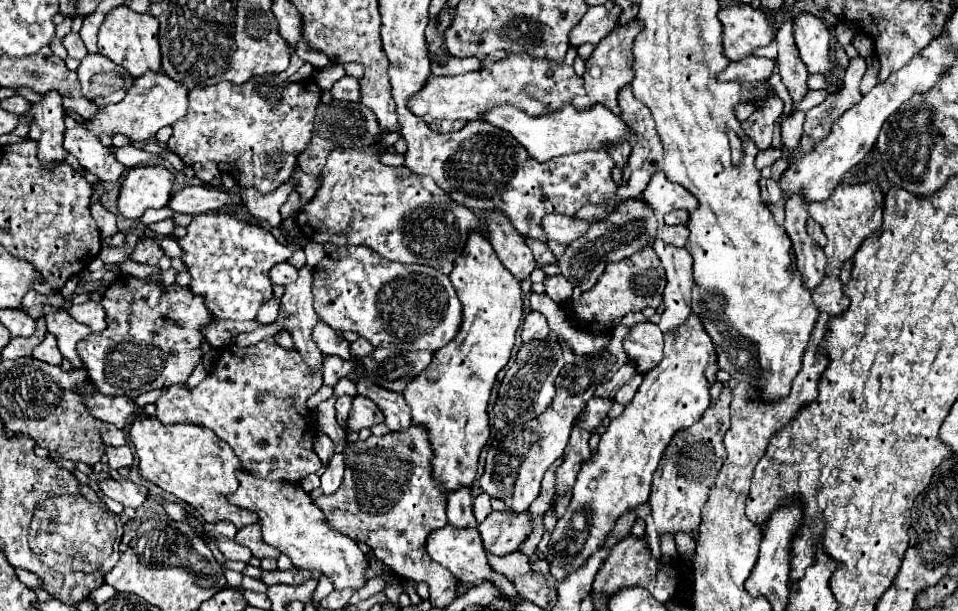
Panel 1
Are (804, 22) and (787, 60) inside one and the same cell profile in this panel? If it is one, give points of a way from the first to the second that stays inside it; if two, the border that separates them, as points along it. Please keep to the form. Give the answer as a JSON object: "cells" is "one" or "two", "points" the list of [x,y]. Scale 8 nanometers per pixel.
{"cells":"two","points":[[792,20],[794,40],[799,55],[801,56],[801,59],[803,60],[803,63],[805,63],[807,71],[809,71],[810,74]]}

